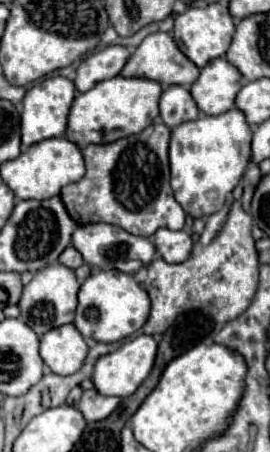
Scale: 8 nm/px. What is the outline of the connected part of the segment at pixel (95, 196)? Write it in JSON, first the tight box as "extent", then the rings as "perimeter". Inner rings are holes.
{"extent":[60,124,186,238],"perimeter":[[[150,124],[140,134],[116,140],[112,144],[86,146],[82,150],[86,162],[84,178],[64,186],[60,192],[60,198],[72,220],[78,224],[114,224],[130,234],[146,238],[158,228],[182,230],[186,212],[176,202],[170,188],[168,140],[168,126]]]}

